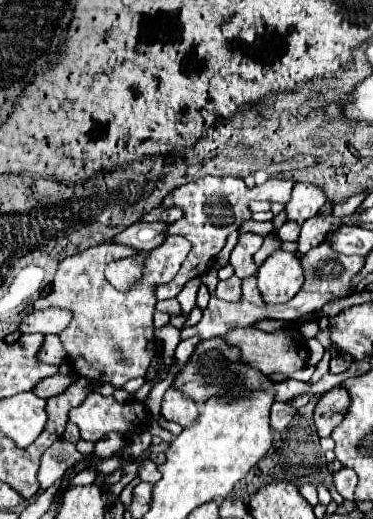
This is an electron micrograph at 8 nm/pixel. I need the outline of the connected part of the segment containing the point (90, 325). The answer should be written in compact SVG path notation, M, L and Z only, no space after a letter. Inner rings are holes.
M169 235L163 245L155 247L151 255L145 259L143 267L143 281L137 283L131 291L121 293L117 291L103 275L103 269L113 259L135 255L133 249L125 245L115 243L101 243L97 247L89 247L81 253L75 253L71 257L65 257L59 261L53 289L47 297L41 297L33 303L35 309L49 309L49 307L61 307L71 309L73 319L59 335L63 349L67 351L67 361L73 367L73 371L81 377L93 379L97 383L109 383L115 389L123 387L127 381L135 377L145 377L149 363L153 355L157 353L155 345L155 327L153 327L153 313L155 313L155 283L167 283L171 281L181 263L185 261L187 253L191 249L191 243L181 235ZM113 349L121 349L127 357L115 357Z

